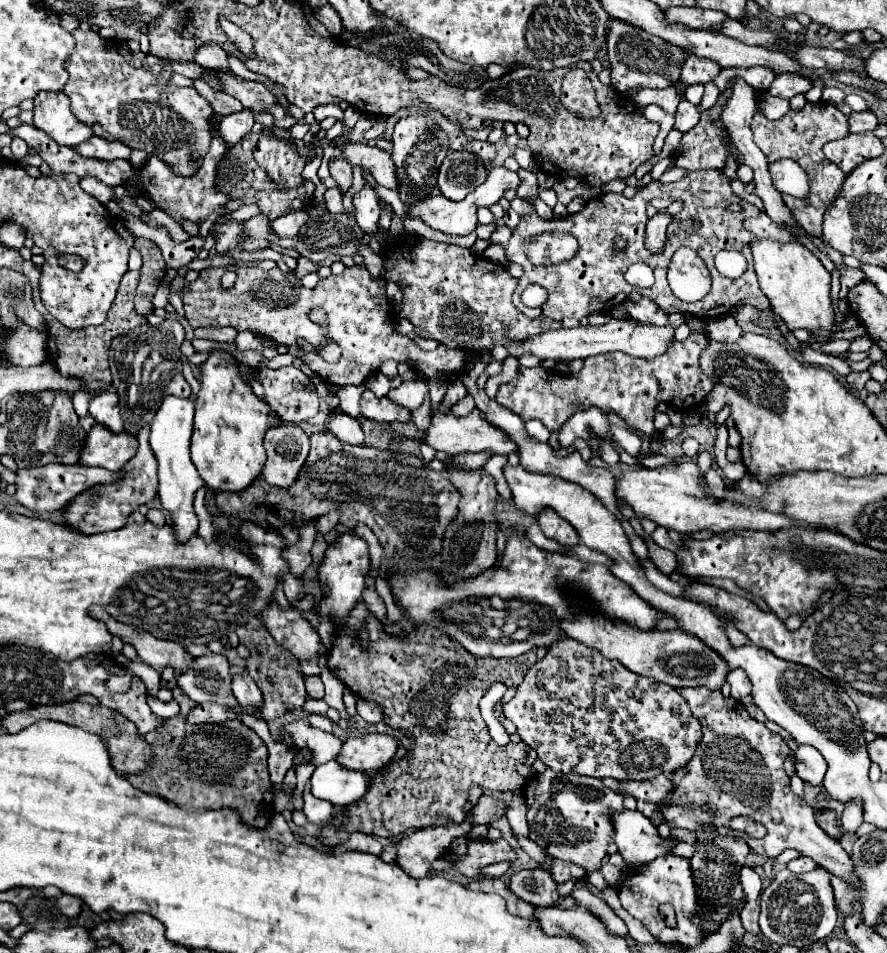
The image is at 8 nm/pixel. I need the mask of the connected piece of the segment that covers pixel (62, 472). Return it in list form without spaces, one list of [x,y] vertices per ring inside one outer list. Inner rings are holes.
[[[48,464],[42,468],[28,468],[28,470],[18,470],[18,480],[16,480],[16,494],[14,498],[26,506],[32,512],[50,512],[50,510],[60,510],[70,504],[78,494],[86,492],[88,488],[96,484],[106,484],[106,482],[116,482],[120,480],[120,472],[108,472],[106,468],[90,468],[90,466],[72,466],[64,468],[64,464]]]

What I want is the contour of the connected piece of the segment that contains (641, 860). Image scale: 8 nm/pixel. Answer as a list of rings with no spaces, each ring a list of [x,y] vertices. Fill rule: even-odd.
[[[624,810],[612,816],[612,820],[616,828],[614,842],[628,866],[638,866],[652,862],[654,858],[668,856],[670,850],[680,844],[678,840],[662,838],[658,828],[642,812]]]

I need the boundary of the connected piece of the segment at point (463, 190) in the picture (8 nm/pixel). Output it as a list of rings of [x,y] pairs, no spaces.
[[[450,150],[438,170],[438,186],[448,200],[464,200],[486,176],[488,172],[476,154]]]

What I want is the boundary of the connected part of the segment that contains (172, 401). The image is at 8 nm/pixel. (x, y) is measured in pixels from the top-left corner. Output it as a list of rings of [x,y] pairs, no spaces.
[[[166,396],[154,414],[152,432],[150,432],[150,446],[158,460],[158,482],[160,482],[158,496],[162,506],[170,512],[170,524],[176,528],[178,540],[188,540],[198,530],[198,518],[192,510],[192,500],[196,490],[204,486],[194,462],[190,460],[192,418],[194,418],[194,404],[188,398]]]

